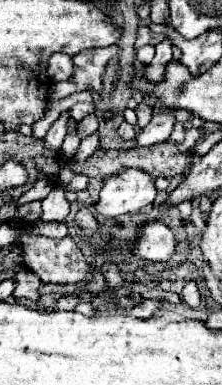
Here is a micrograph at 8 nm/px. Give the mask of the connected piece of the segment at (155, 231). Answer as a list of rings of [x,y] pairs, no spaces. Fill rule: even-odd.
[[[161,220],[145,222],[135,236],[131,252],[139,258],[163,262],[169,260],[169,256],[175,252],[175,236],[169,226],[165,226]]]

